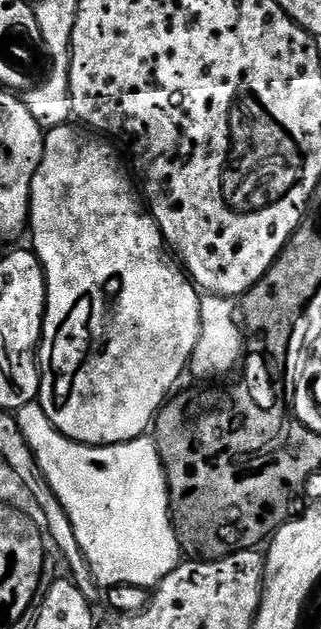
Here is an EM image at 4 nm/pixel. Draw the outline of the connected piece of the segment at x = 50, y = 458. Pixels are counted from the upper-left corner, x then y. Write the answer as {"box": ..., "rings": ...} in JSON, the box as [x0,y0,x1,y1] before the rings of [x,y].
{"box":[17,401,181,588],"rings":[[[38,401],[30,402],[25,408],[18,410],[17,417],[19,420],[19,431],[22,432],[23,439],[27,441],[27,446],[33,452],[40,472],[45,476],[49,488],[53,488],[57,500],[61,500],[61,508],[65,508],[65,512],[69,516],[69,524],[73,524],[71,536],[74,545],[77,547],[77,550],[83,553],[84,560],[91,565],[92,576],[103,585],[103,588],[120,586],[121,584],[137,584],[138,586],[154,588],[158,586],[161,580],[165,580],[165,576],[169,576],[169,572],[173,572],[177,569],[181,561],[181,551],[179,541],[175,535],[175,529],[171,527],[171,505],[169,504],[169,496],[167,495],[167,477],[163,474],[163,465],[161,464],[159,453],[155,447],[154,437],[144,436],[134,438],[128,442],[113,444],[112,446],[86,446],[85,444],[74,442],[66,438],[66,436],[51,423],[49,416],[45,416],[45,412],[39,406]]]}

